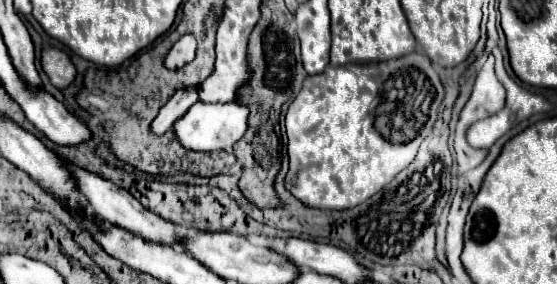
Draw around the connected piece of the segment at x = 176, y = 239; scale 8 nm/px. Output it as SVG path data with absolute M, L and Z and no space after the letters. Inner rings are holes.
M68 163L68 167L72 167L72 173L76 175L76 179L80 183L80 191L84 191L84 199L88 199L90 211L96 213L100 219L104 219L104 221L108 221L108 223L112 223L116 227L122 227L122 229L142 237L148 243L160 243L160 245L180 249L180 243L188 233L184 227L172 223L172 221L166 221L166 219L154 215L152 211L144 209L140 205L140 201L136 201L126 189L120 189L114 183L110 183L110 181L106 181L106 179L94 175L94 173L88 173L88 171L80 169L80 167L74 167L72 163Z

